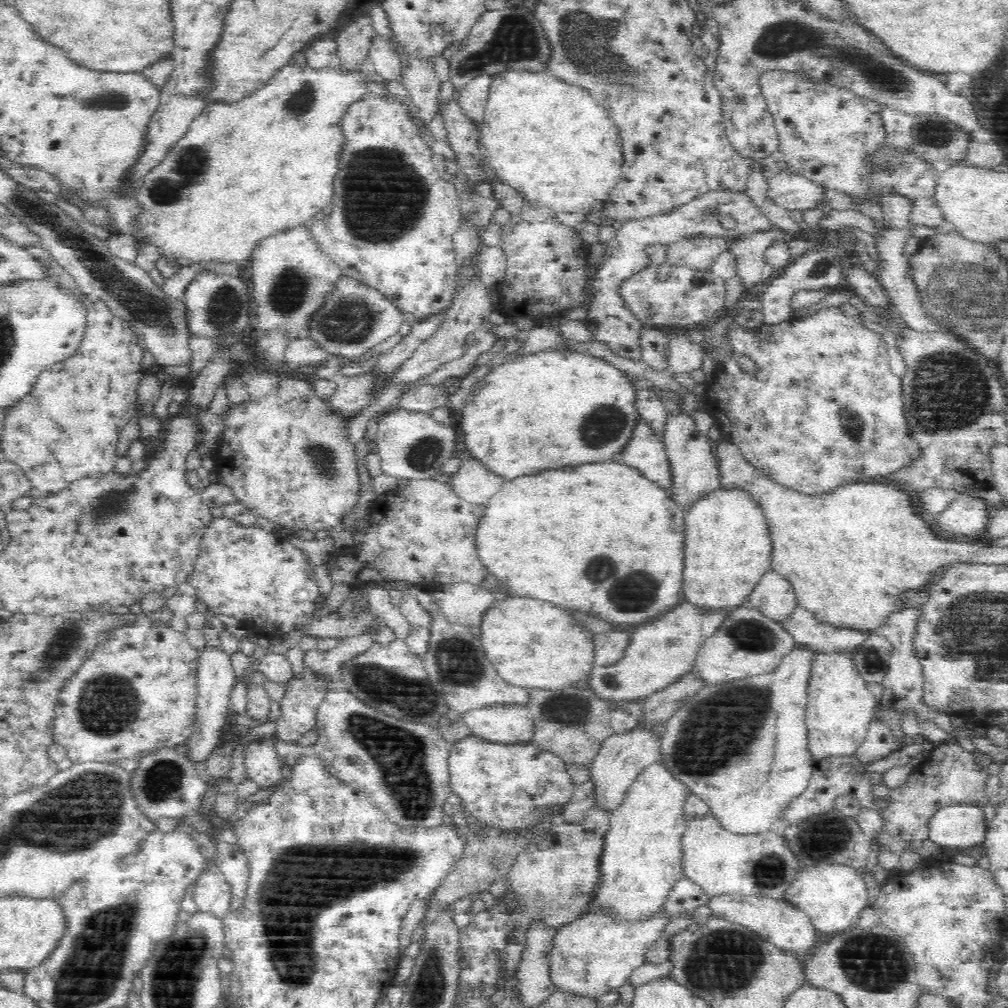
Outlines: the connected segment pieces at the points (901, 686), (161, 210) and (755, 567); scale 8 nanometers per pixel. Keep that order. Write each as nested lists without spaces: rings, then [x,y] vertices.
[[[932,583],[928,584],[926,588],[922,588],[919,592],[908,592],[904,596],[904,603],[907,604],[907,607],[903,611],[896,612],[895,615],[888,616],[887,623],[879,631],[879,633],[887,638],[888,644],[892,647],[892,652],[888,663],[884,667],[885,676],[881,682],[882,698],[877,701],[874,720],[883,721],[881,712],[890,709],[890,711],[894,711],[900,717],[900,720],[912,714],[912,716],[916,716],[918,722],[932,722],[932,724],[936,724],[941,729],[948,731],[953,729],[951,715],[941,713],[936,708],[931,708],[923,700],[923,672],[921,663],[915,656],[913,644],[911,643],[915,626],[917,625],[917,608],[924,602],[930,586],[932,586]]]
[[[286,64],[277,68],[273,75],[256,87],[252,92],[240,97],[237,101],[210,100],[204,110],[190,123],[184,136],[177,140],[168,149],[164,158],[150,172],[142,177],[142,182],[137,187],[136,199],[144,207],[144,214],[139,220],[138,244],[150,242],[159,250],[162,257],[167,259],[180,258],[181,260],[206,260],[206,262],[222,263],[246,263],[250,250],[254,248],[254,242],[263,240],[266,236],[276,235],[298,226],[308,224],[308,218],[312,220],[314,214],[318,214],[322,208],[332,204],[334,196],[334,178],[339,173],[340,154],[346,146],[346,138],[340,122],[352,104],[364,100],[370,93],[368,78],[358,69],[344,70],[342,66],[316,68]]]
[[[724,487],[708,491],[696,502],[686,504],[684,512],[684,600],[712,609],[730,609],[740,606],[752,592],[764,572],[771,569],[770,528],[760,504],[752,493],[742,487]]]

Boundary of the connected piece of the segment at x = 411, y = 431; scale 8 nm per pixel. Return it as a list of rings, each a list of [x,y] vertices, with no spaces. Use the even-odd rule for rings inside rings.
[[[399,407],[389,410],[387,414],[376,419],[376,436],[371,442],[371,450],[380,456],[380,468],[386,476],[410,480],[434,479],[436,474],[442,473],[441,467],[444,463],[455,454],[456,434],[459,434],[456,427],[434,421],[427,412],[411,411]],[[420,442],[430,444],[430,450],[434,444],[440,446],[442,456],[438,460],[434,460],[432,464],[424,464],[422,468],[416,468],[410,458],[414,454],[414,446],[418,446]]]

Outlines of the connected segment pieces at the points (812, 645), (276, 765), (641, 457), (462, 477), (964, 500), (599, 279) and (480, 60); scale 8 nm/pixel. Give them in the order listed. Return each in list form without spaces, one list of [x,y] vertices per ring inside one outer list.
[[[796,605],[792,612],[779,625],[793,638],[799,648],[814,653],[832,654],[834,652],[852,653],[862,648],[868,634],[834,628],[830,624],[820,622],[804,607]]]
[[[276,734],[268,738],[254,738],[248,742],[246,751],[243,752],[246,776],[260,789],[278,785],[287,776],[280,764],[280,757],[276,754],[276,740]]]
[[[644,420],[636,424],[619,460],[637,468],[642,476],[658,483],[664,490],[672,490],[674,481],[664,441]]]
[[[471,457],[465,460],[461,470],[451,478],[452,488],[464,502],[486,506],[492,494],[504,484],[504,478],[488,470],[482,461]]]
[[[962,496],[940,512],[936,522],[943,535],[962,538],[984,536],[989,519],[986,502],[978,497]]]
[[[712,189],[702,194],[696,195],[689,203],[680,205],[670,212],[664,212],[662,215],[647,216],[641,219],[635,219],[632,221],[622,222],[622,227],[616,232],[616,237],[610,240],[606,246],[604,256],[600,262],[599,268],[592,275],[592,278],[588,282],[588,286],[592,294],[592,301],[589,306],[584,306],[588,310],[588,317],[586,318],[586,326],[591,334],[596,334],[596,328],[602,328],[606,326],[608,322],[626,322],[630,324],[630,340],[634,340],[634,332],[638,332],[638,328],[643,324],[640,324],[638,317],[626,307],[626,302],[620,295],[620,286],[624,280],[628,280],[631,276],[634,276],[637,272],[644,271],[649,267],[650,258],[646,254],[646,250],[653,244],[667,244],[675,243],[680,239],[687,236],[705,235],[710,237],[725,237],[725,238],[738,238],[744,234],[762,232],[762,230],[770,230],[774,226],[770,225],[770,221],[766,219],[764,213],[759,207],[753,203],[753,200],[748,196],[745,191],[734,191],[734,189]]]
[[[519,5],[487,10],[460,42],[459,50],[450,56],[448,80],[455,88],[460,88],[456,86],[467,85],[476,76],[493,76],[506,71],[548,71],[553,63],[553,51],[543,25],[531,8]]]

